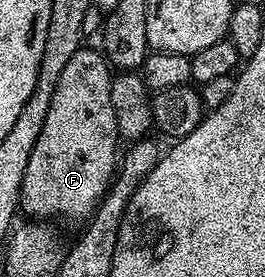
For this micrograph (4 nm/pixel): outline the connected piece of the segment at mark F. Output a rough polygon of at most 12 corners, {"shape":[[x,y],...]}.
{"shape":[[101,49],[64,64],[20,206],[85,219],[120,139]]}

